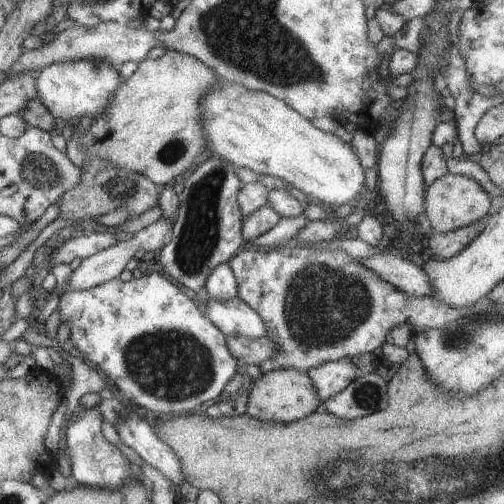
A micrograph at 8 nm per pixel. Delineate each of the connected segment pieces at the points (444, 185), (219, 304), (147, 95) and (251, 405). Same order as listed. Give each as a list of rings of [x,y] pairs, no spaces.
[[[446,173],[428,185],[425,197],[424,219],[427,233],[445,233],[458,230],[483,218],[492,204],[492,196],[471,176]]]
[[[208,296],[206,303],[198,303],[198,310],[226,336],[246,336],[256,340],[266,334],[266,324],[258,316],[258,312],[238,297],[232,300],[216,300]]]
[[[167,50],[161,57],[145,58],[138,63],[132,76],[121,82],[114,98],[110,100],[110,108],[100,118],[92,120],[89,130],[73,130],[70,140],[66,142],[66,154],[78,168],[86,166],[92,158],[100,158],[108,160],[118,168],[145,176],[154,184],[168,184],[210,155],[202,124],[200,102],[206,98],[208,92],[212,92],[214,84],[218,84],[220,80],[220,76],[209,66],[190,54]]]
[[[278,369],[264,373],[248,391],[246,413],[266,422],[296,422],[321,409],[322,402],[307,371]]]

